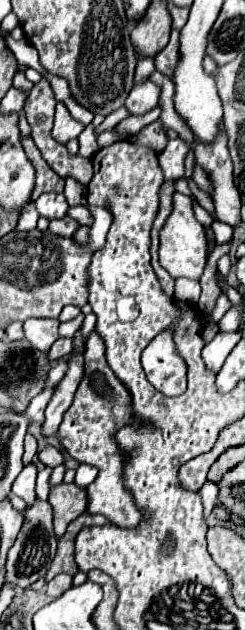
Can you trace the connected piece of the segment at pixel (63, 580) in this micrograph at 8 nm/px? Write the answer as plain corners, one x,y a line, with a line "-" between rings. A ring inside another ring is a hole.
58,574
58,576
54,576
54,578
46,584
46,594
54,600
54,598
62,596
62,594
70,588
70,584
72,584
72,576
68,576
68,574

